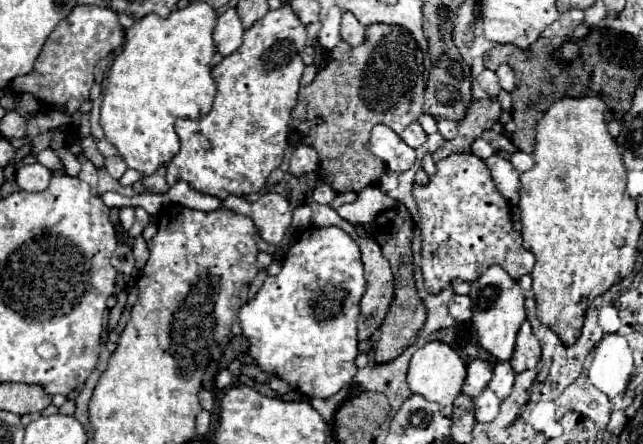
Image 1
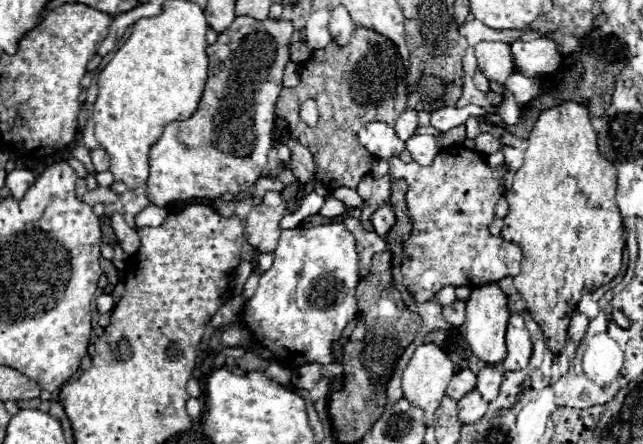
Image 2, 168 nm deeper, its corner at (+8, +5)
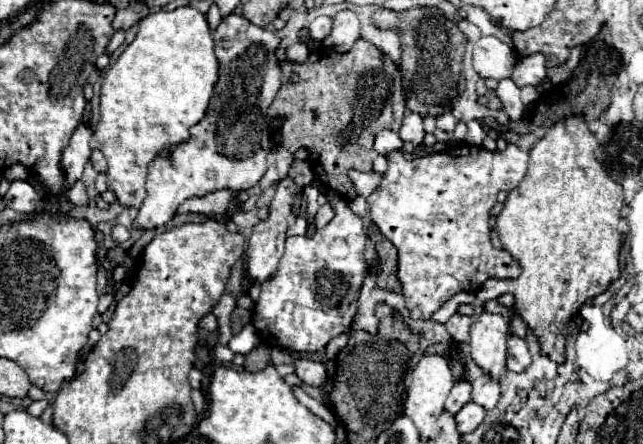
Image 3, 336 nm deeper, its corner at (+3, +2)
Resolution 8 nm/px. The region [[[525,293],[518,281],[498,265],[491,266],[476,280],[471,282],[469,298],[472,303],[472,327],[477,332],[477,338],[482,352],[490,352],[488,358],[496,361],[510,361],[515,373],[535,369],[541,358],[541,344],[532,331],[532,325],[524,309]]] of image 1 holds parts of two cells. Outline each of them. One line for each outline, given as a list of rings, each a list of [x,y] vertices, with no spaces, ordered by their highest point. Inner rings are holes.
[[[498,265],[491,266],[476,280],[471,282],[469,298],[472,303],[472,327],[477,332],[477,338],[482,352],[490,352],[488,358],[496,361],[509,361],[514,354],[517,333],[522,323],[527,320],[524,309],[525,293],[518,281]]]
[[[525,320],[517,333],[514,354],[510,366],[515,373],[522,373],[525,370],[535,369],[541,358],[541,344],[532,331],[530,321]]]

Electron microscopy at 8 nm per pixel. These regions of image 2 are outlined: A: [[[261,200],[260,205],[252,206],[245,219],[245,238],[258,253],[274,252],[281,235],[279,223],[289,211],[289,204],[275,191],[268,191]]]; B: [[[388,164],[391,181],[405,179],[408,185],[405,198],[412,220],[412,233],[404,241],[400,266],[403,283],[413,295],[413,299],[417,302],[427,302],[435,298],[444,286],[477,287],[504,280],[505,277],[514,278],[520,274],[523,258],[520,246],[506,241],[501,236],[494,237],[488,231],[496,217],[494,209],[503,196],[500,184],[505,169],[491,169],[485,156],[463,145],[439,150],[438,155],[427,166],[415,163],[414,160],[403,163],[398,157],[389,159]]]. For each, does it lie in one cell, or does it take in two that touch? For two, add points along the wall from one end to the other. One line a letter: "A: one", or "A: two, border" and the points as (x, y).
A: one
B: one

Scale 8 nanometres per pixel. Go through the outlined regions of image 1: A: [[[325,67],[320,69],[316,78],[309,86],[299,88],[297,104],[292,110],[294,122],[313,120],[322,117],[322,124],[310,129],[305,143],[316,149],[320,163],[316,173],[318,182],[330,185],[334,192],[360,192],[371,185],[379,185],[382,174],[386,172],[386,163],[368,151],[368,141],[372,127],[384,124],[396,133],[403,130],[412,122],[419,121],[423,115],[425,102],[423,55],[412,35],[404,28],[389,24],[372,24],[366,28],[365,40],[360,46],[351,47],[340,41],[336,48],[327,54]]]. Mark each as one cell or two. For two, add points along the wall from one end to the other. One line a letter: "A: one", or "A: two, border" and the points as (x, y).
A: one

